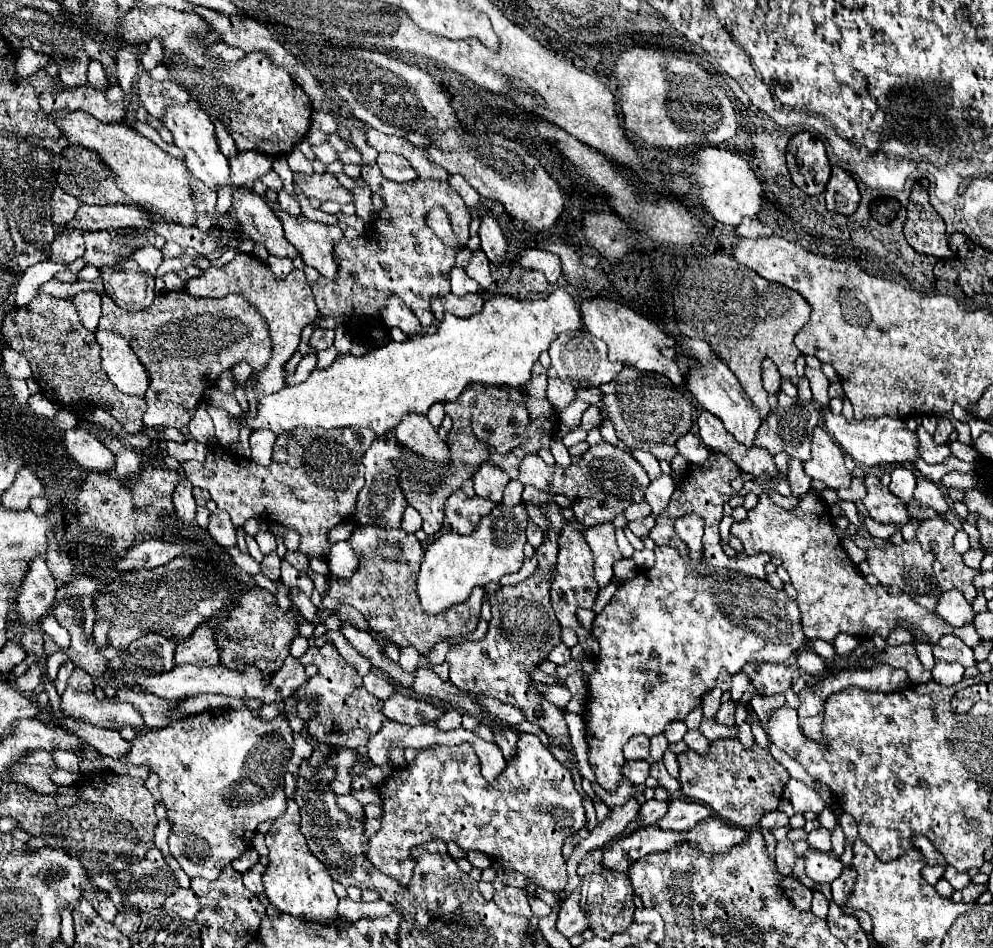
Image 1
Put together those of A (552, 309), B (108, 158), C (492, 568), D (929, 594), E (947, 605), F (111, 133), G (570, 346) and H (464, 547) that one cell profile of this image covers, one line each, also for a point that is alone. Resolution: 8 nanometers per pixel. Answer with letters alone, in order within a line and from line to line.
A
B F
C H
D
E
G

